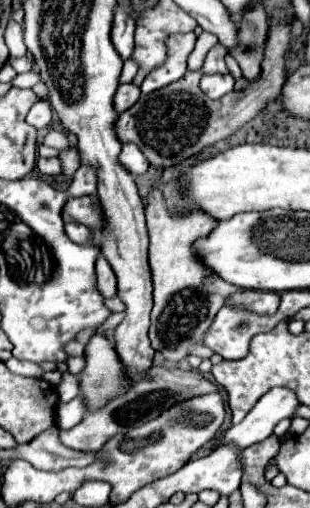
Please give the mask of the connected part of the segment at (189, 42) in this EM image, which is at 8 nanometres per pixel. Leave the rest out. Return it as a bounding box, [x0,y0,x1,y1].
[141,32,197,94]

